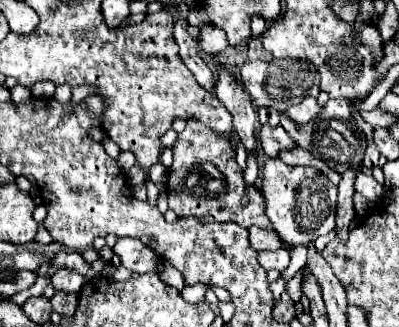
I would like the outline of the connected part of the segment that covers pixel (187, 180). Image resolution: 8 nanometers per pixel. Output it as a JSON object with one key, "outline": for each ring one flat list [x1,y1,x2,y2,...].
{"outline":[[189,119,185,131,173,143,173,165,169,167,167,195,169,207,179,217,197,217,203,221,233,221,245,229,257,225,269,227,265,215,265,199,257,187,249,187,243,179,243,171,235,161,235,151,227,137,213,133,213,129,201,125,201,121]]}

